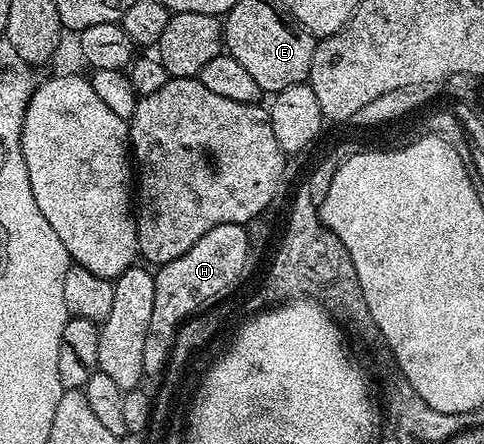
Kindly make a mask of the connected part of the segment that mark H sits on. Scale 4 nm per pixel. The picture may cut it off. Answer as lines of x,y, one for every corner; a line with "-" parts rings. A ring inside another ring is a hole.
233,223
218,225
205,231
205,235
201,235
201,239
197,239
197,243
193,243
185,255
158,266
153,291
153,315
149,318
149,331
145,335
141,359
144,378
159,379
164,376
180,326
206,306
207,297
215,296
234,280
234,276
238,276
244,254
253,251
253,241
251,237
247,238
247,231
244,226

